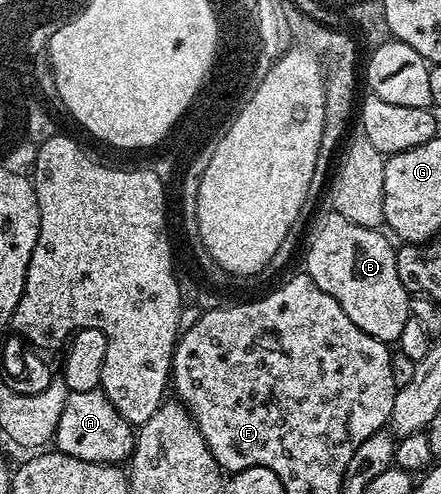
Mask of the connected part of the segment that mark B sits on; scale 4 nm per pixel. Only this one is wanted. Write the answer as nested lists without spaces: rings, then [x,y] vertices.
[[[326,213],[317,223],[318,231],[309,239],[309,248],[305,251],[304,274],[309,276],[323,293],[335,297],[339,301],[339,309],[363,329],[371,337],[375,337],[386,345],[396,344],[397,339],[403,333],[403,325],[407,325],[410,316],[409,299],[411,294],[403,287],[403,281],[399,281],[399,269],[397,268],[397,252],[394,244],[389,244],[380,234],[380,230],[355,225],[355,221],[347,221],[347,217]]]

